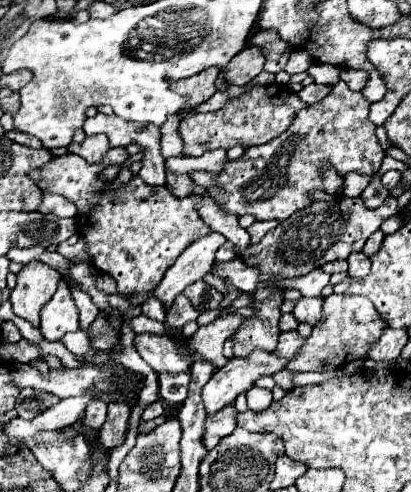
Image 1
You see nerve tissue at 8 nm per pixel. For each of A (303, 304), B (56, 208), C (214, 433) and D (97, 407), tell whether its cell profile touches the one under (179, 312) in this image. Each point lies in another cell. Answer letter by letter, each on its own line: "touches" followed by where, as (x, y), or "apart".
A: apart
B: apart
C: apart
D: apart

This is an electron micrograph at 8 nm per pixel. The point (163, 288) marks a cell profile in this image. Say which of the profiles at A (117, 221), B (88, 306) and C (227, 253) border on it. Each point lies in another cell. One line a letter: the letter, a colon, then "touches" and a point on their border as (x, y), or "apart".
A: touches (177, 258)
B: apart
C: touches (217, 250)

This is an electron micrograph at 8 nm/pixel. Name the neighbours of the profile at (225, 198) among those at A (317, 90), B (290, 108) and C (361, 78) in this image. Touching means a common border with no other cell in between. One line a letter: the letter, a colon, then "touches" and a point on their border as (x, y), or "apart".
A: touches (322, 98)
B: touches (278, 135)
C: touches (348, 86)

